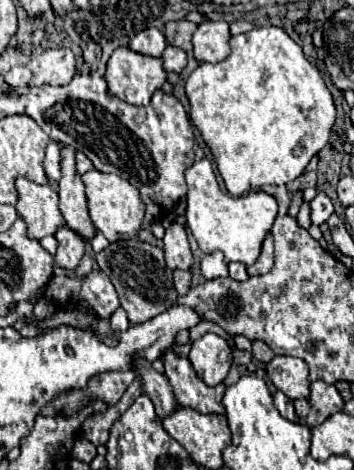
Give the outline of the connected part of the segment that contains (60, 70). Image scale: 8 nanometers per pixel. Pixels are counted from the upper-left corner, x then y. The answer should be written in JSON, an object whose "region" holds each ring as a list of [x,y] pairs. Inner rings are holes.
{"region":[[[67,47],[41,49],[31,55],[27,67],[33,73],[31,85],[65,85],[75,75],[75,55]]]}

